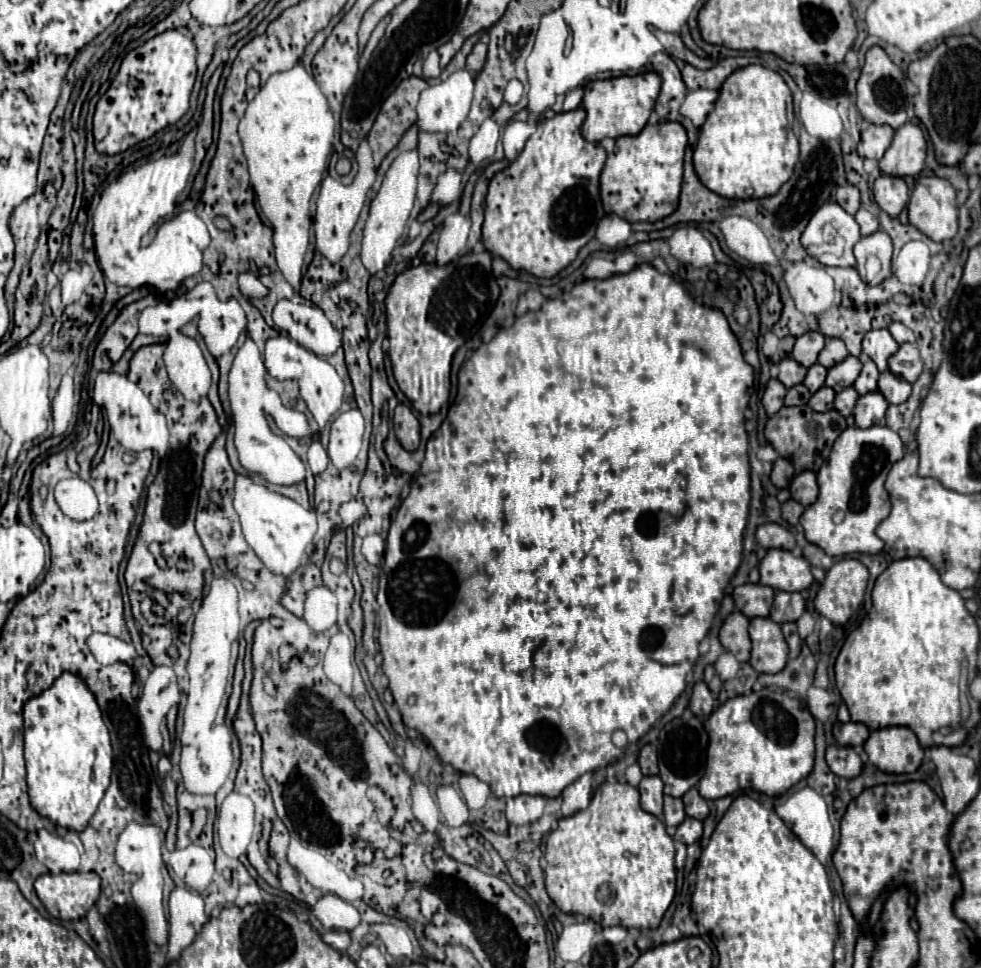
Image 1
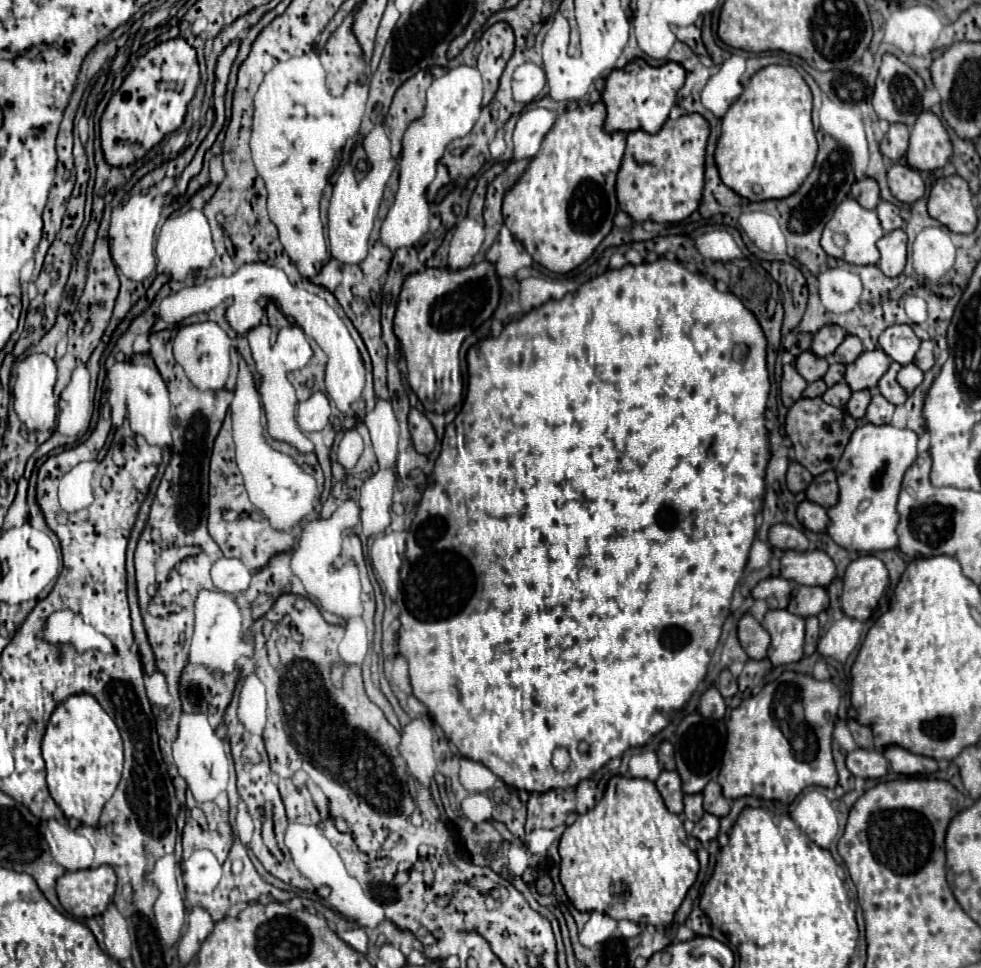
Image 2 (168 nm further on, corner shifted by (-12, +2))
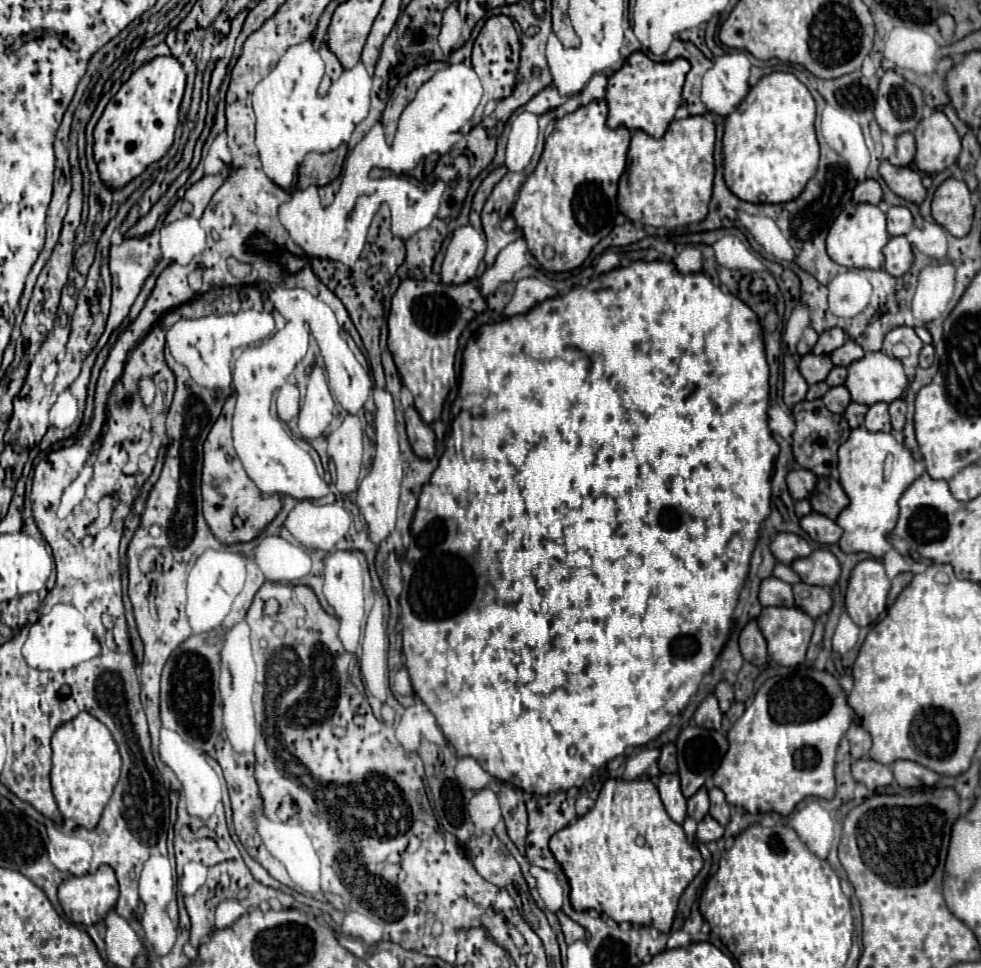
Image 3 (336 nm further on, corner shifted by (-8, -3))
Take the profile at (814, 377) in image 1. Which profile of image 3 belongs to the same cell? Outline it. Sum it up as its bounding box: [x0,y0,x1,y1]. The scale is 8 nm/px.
[826,368,846,386]

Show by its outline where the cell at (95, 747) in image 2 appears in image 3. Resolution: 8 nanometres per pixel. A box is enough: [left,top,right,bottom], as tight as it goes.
[50,712,122,830]

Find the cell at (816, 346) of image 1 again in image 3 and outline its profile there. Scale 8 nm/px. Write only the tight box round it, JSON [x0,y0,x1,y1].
[812,328,846,354]

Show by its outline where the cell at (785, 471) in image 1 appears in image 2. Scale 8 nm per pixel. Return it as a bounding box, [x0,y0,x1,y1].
[786,461,812,493]

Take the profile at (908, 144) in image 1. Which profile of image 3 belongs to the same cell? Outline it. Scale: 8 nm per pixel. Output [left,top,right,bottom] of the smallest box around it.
[914,112,960,174]

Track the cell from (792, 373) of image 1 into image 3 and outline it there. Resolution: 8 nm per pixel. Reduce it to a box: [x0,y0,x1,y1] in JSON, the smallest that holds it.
[800,354,834,386]

